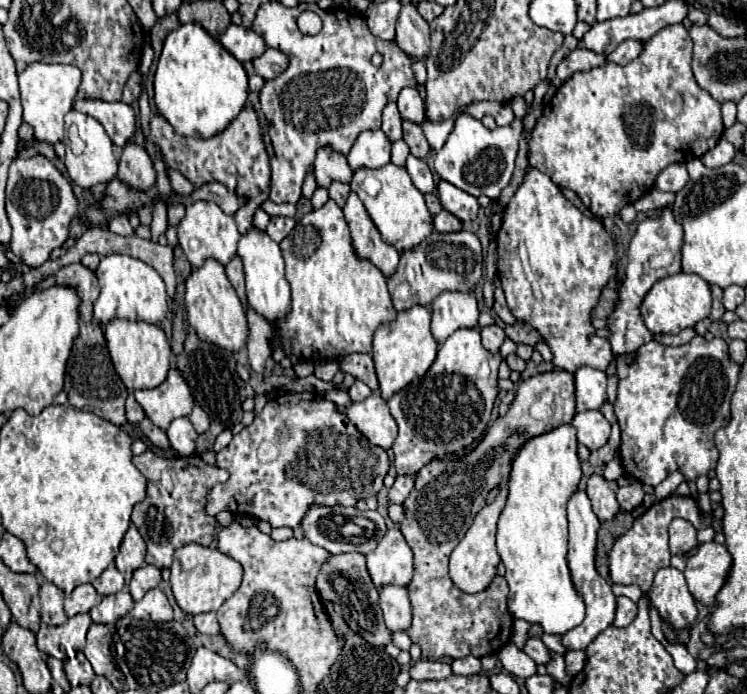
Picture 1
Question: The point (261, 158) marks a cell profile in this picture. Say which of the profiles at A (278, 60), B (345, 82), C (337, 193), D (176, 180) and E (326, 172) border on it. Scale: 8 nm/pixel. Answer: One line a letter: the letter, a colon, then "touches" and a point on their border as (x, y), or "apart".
A: apart
B: touches (270, 171)
C: apart
D: touches (182, 175)
E: apart

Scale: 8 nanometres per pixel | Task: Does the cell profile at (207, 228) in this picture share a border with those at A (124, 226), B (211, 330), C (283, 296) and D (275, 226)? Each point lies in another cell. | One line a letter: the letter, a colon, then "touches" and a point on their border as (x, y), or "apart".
A: apart
B: touches (206, 260)
C: touches (236, 244)
D: apart

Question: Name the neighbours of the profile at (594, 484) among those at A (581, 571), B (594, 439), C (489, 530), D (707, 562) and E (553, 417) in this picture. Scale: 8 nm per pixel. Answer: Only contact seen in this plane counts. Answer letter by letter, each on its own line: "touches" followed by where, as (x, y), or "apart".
A: touches (591, 506)
B: apart
C: apart
D: apart
E: apart

